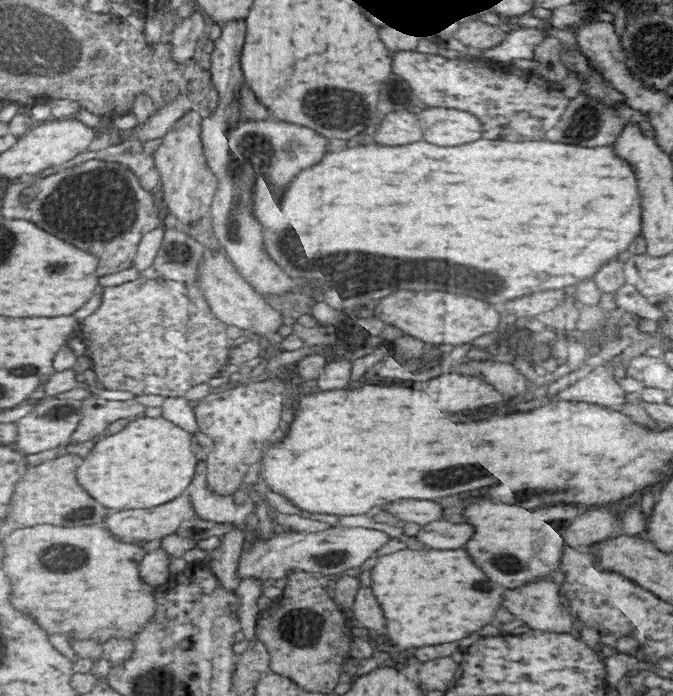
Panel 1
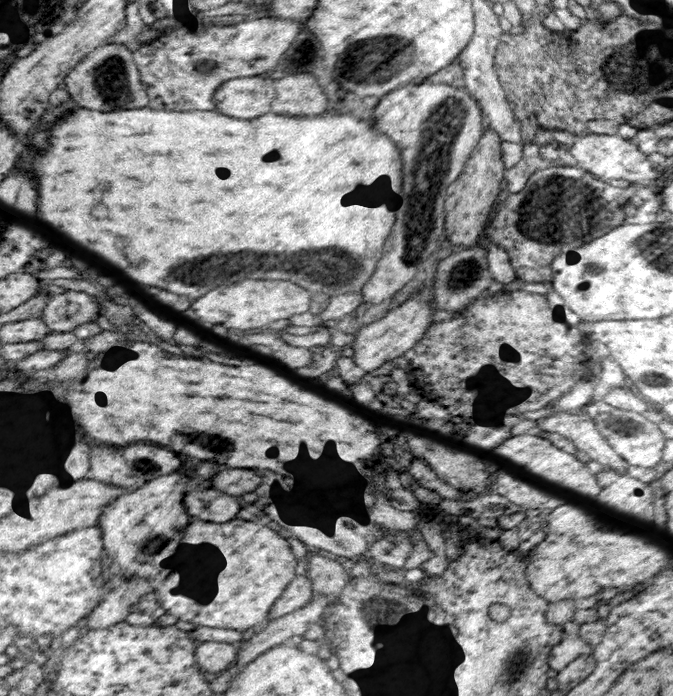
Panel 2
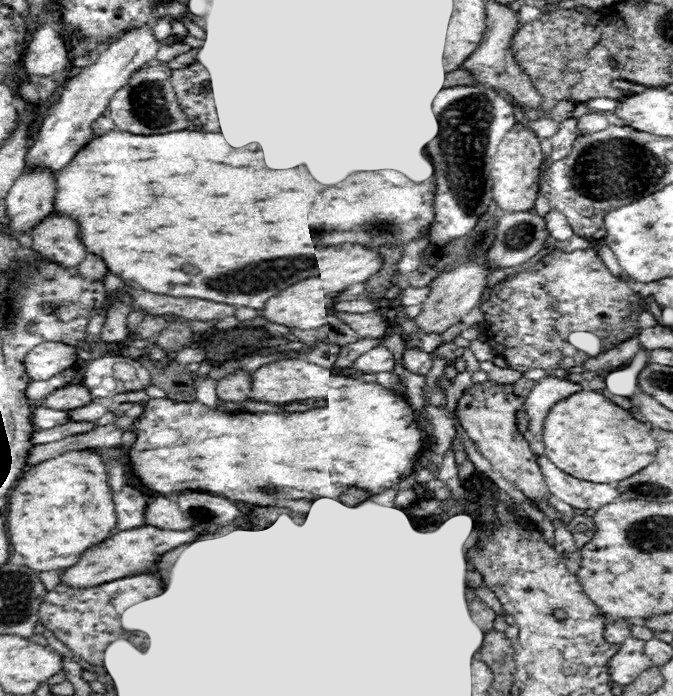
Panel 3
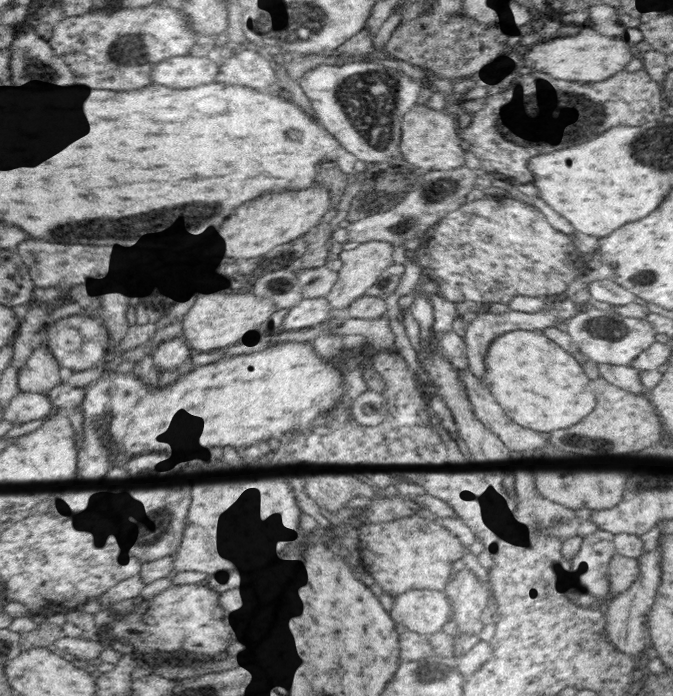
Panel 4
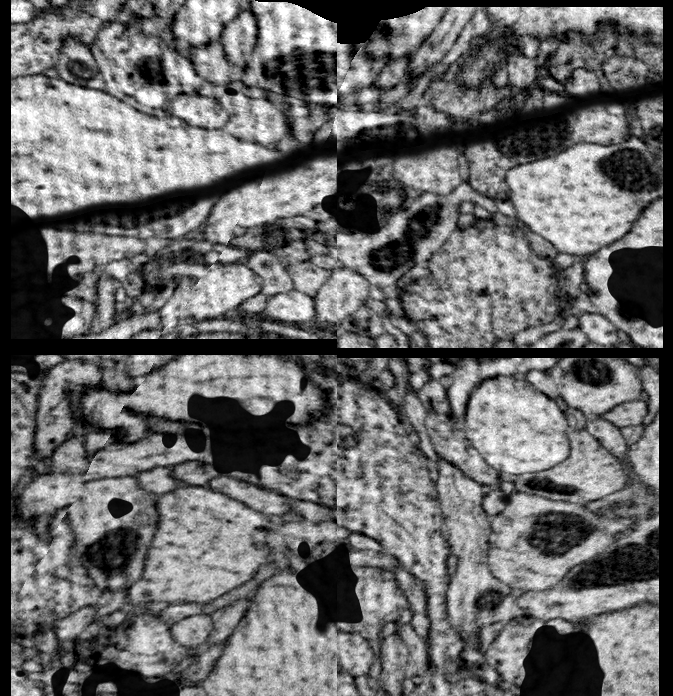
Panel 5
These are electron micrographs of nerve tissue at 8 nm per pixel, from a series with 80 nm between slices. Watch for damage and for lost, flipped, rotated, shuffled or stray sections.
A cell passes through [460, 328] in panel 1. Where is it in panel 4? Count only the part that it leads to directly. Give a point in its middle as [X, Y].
[264, 225]

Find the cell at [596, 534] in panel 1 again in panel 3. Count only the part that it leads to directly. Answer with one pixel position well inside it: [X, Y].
[162, 513]

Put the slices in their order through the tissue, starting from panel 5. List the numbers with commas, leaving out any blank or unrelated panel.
5, 4, 3, 2, 1

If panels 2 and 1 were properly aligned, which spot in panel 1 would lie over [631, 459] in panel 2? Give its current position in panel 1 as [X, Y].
[50, 442]

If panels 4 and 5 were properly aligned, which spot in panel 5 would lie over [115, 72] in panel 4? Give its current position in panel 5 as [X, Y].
[142, 89]

